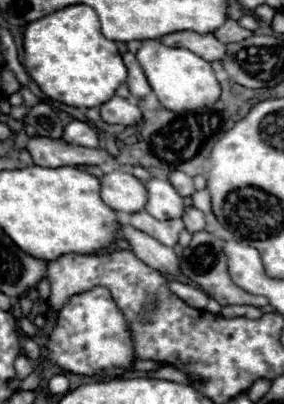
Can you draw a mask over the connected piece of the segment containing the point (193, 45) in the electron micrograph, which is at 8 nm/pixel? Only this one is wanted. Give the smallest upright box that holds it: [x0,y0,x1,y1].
[160,30,226,62]

